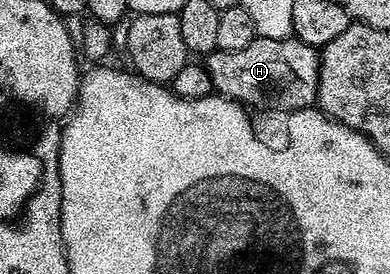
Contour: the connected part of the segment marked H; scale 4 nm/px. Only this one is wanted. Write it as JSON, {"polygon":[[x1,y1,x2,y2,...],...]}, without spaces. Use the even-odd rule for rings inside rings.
{"polygon":[[295,36,282,40,256,37,246,48,238,48,238,52,216,50,207,55,206,65,212,89,219,97,239,102,253,111,281,110,281,115,287,116,317,105,320,55,317,47]]}

